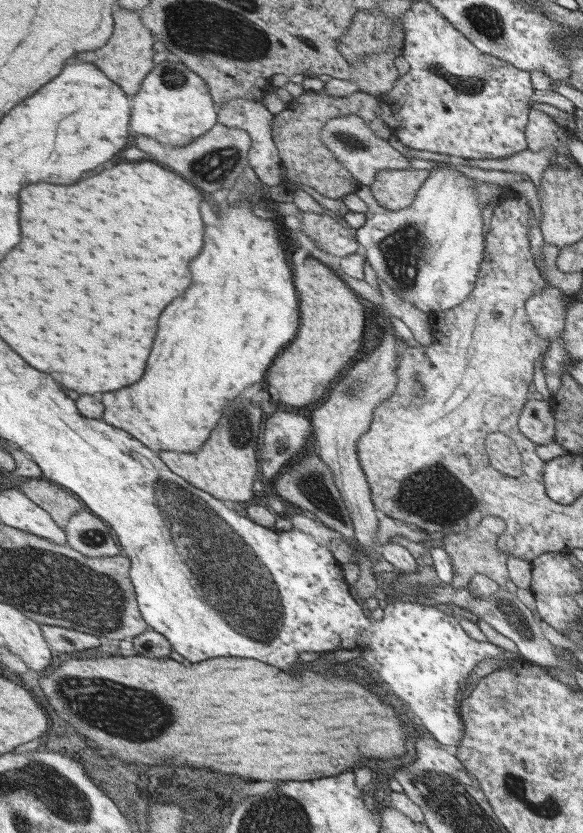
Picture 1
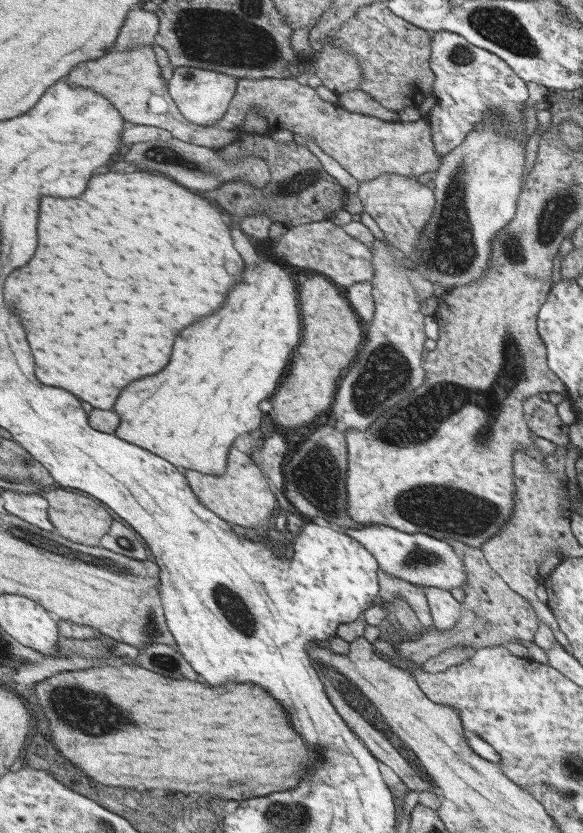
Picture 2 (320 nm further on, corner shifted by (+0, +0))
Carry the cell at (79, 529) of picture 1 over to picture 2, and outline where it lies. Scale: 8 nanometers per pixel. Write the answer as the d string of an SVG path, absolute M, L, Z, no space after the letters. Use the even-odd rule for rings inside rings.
M114 521L111 530L102 538L101 546L119 554L128 554L137 560L152 559L146 540L131 526Z

